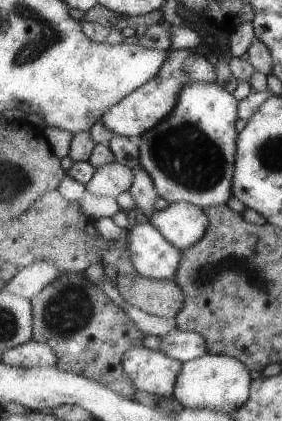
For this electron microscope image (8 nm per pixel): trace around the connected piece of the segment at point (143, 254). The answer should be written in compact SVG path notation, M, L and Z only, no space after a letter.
M147 221L132 228L129 250L133 265L144 275L158 280L174 280L181 268L183 251L171 243L158 227Z

